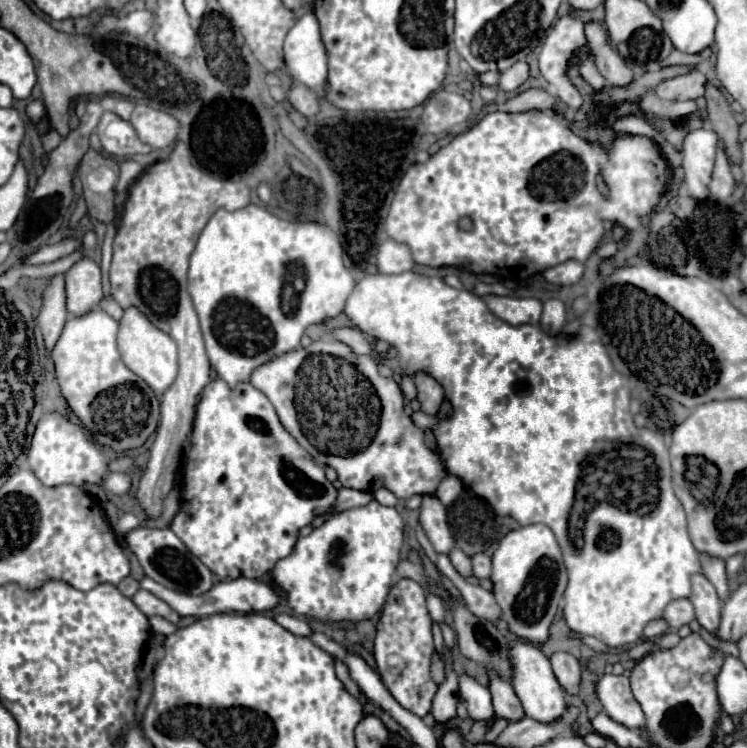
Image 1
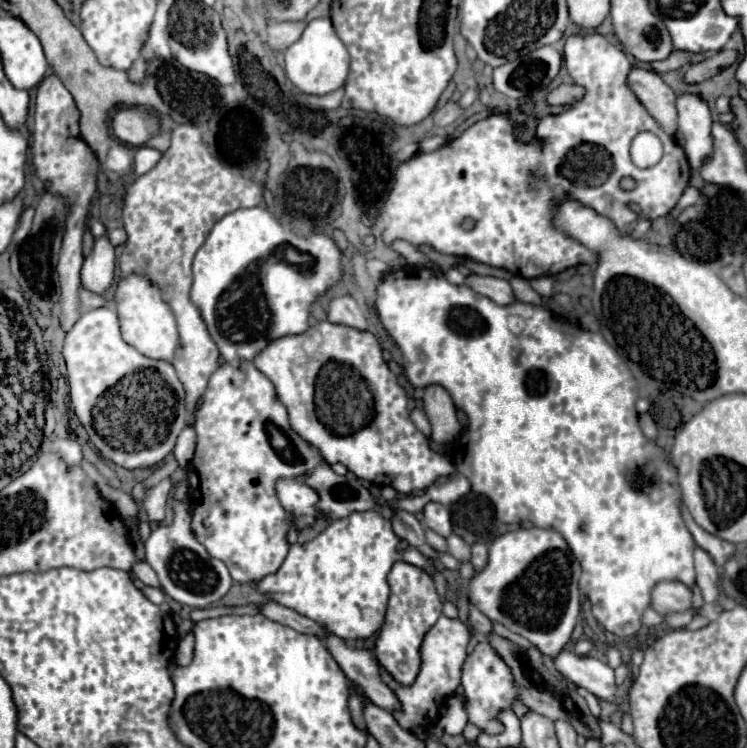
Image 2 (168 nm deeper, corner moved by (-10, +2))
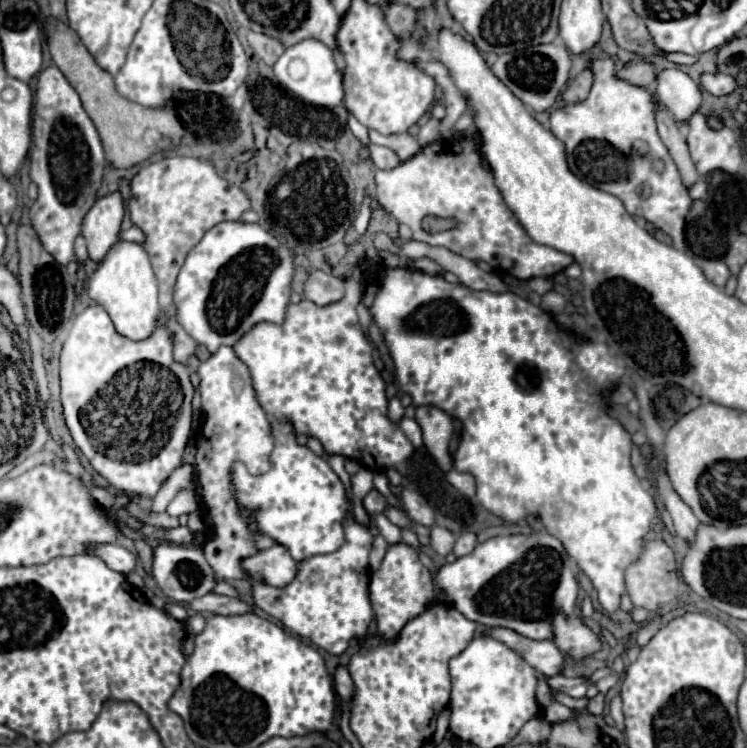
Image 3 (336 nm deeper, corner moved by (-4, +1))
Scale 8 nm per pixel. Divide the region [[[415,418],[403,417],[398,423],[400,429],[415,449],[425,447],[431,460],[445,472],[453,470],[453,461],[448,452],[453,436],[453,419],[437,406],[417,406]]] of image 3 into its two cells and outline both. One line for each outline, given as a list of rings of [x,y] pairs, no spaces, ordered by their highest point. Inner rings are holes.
[[[417,406],[415,421],[422,428],[423,447],[431,455],[431,460],[445,472],[453,470],[453,461],[448,452],[453,436],[453,419],[437,406]]]
[[[404,416],[398,424],[402,432],[404,432],[410,440],[412,446],[414,446],[415,449],[420,449],[423,446],[424,438],[422,428],[419,427],[415,418],[407,418]]]

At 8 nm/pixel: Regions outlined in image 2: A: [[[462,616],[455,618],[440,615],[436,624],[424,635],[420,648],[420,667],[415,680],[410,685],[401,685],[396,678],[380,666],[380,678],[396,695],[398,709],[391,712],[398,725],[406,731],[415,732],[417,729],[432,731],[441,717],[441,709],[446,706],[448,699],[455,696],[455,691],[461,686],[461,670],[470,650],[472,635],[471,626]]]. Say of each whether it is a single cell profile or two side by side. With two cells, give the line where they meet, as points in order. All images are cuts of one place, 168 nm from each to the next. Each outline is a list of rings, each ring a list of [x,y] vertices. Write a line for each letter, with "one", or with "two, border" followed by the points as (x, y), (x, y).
A: one

